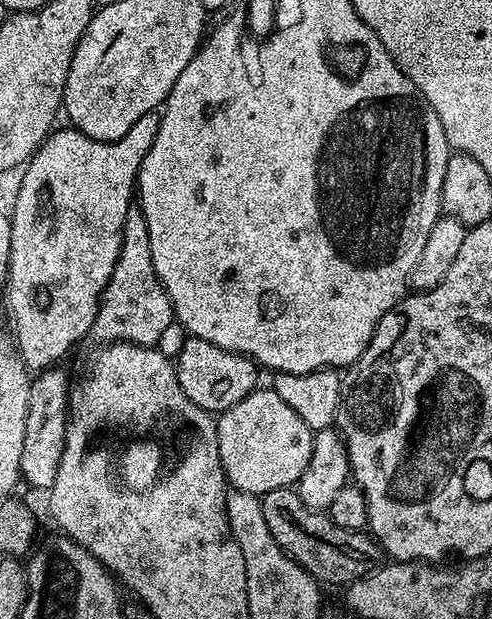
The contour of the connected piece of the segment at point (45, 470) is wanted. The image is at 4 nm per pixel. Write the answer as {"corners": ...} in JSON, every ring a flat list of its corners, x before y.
{"corners":[[60,366,46,368,28,386,30,402,26,410,26,438,22,438,20,475,23,483,32,488,51,490,58,474,70,419,70,386,68,390,68,376,62,369]]}

